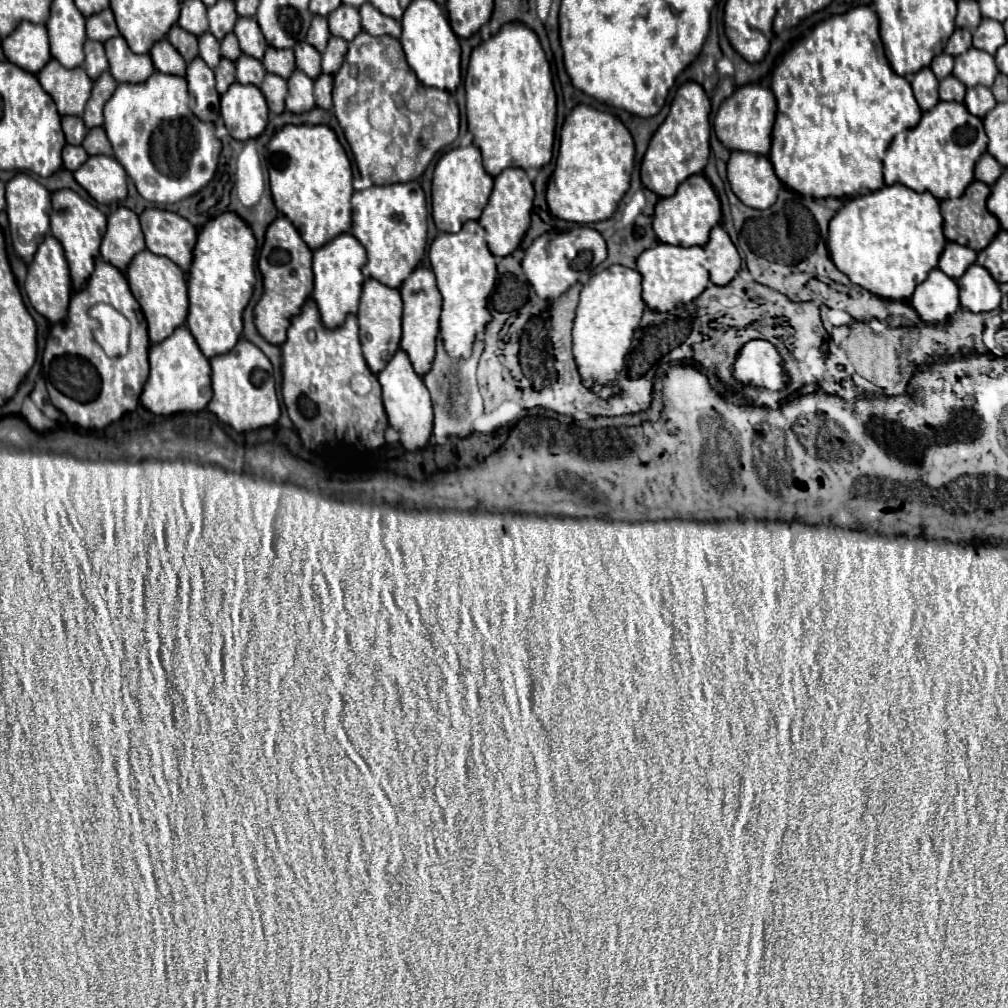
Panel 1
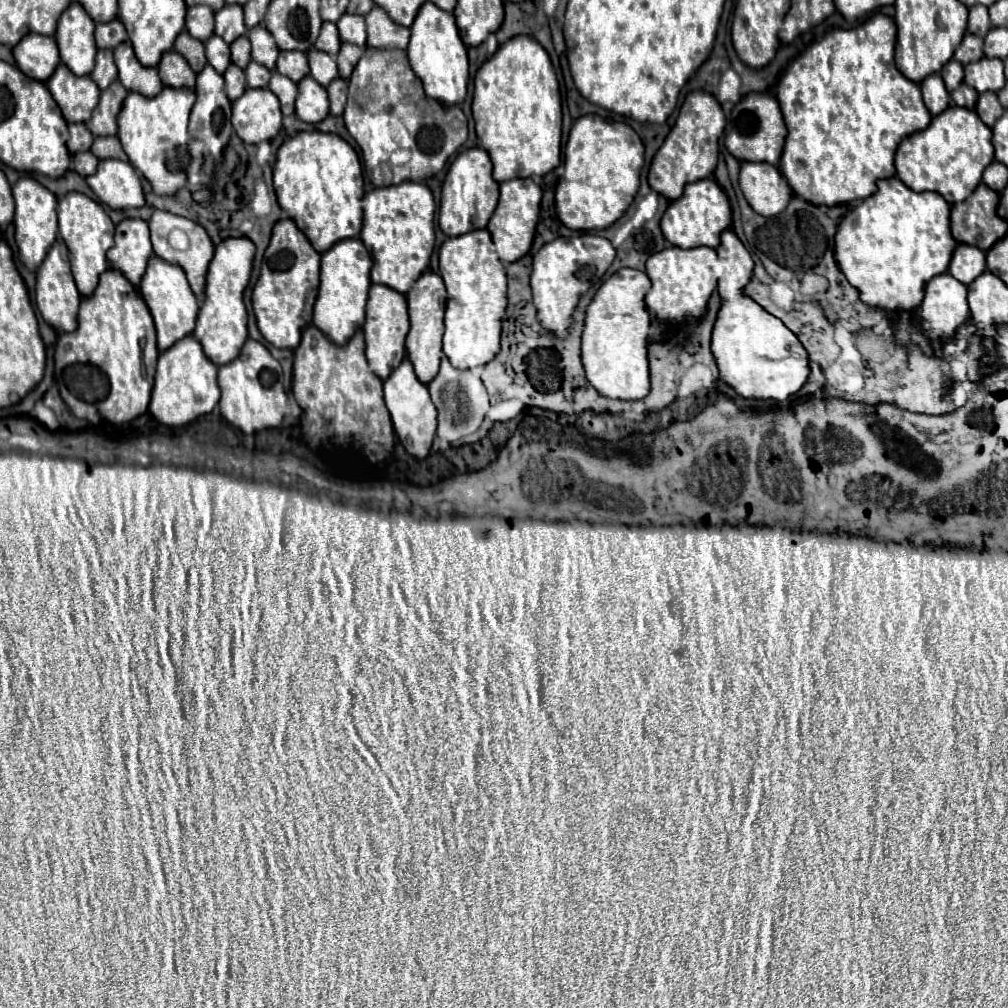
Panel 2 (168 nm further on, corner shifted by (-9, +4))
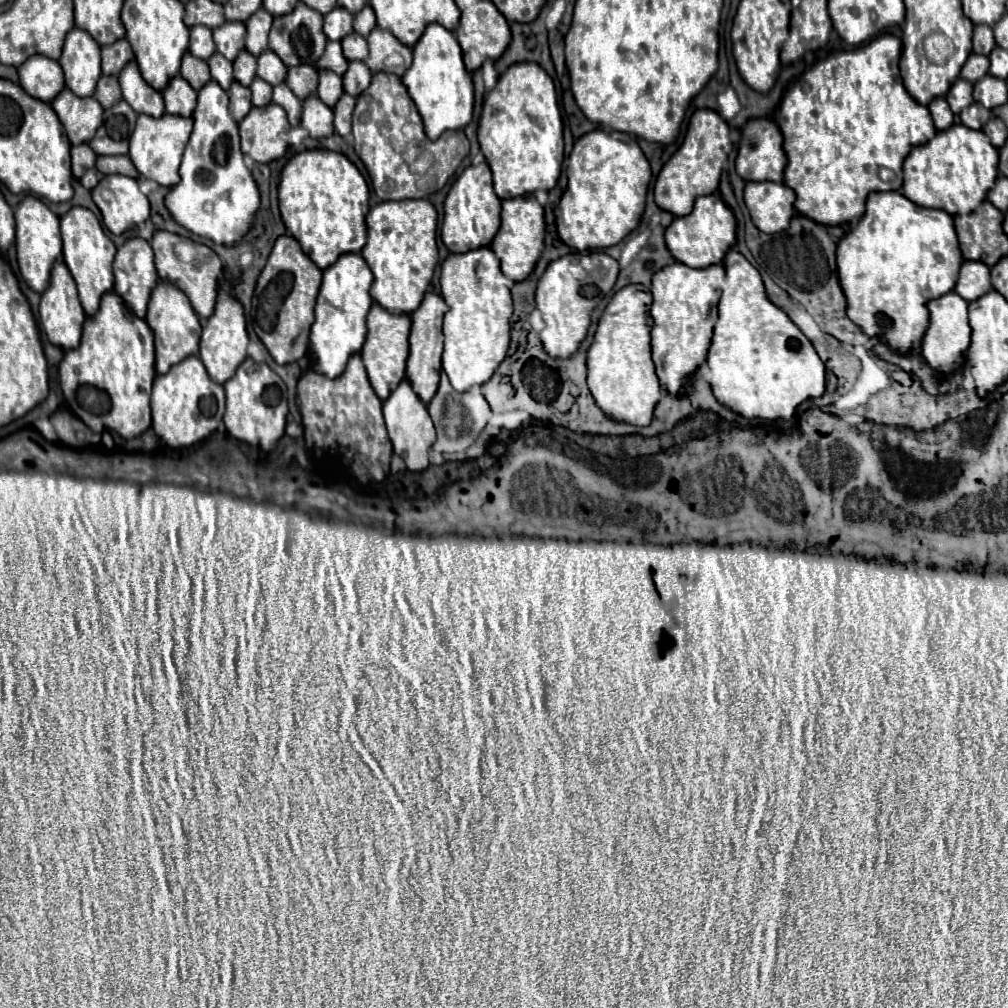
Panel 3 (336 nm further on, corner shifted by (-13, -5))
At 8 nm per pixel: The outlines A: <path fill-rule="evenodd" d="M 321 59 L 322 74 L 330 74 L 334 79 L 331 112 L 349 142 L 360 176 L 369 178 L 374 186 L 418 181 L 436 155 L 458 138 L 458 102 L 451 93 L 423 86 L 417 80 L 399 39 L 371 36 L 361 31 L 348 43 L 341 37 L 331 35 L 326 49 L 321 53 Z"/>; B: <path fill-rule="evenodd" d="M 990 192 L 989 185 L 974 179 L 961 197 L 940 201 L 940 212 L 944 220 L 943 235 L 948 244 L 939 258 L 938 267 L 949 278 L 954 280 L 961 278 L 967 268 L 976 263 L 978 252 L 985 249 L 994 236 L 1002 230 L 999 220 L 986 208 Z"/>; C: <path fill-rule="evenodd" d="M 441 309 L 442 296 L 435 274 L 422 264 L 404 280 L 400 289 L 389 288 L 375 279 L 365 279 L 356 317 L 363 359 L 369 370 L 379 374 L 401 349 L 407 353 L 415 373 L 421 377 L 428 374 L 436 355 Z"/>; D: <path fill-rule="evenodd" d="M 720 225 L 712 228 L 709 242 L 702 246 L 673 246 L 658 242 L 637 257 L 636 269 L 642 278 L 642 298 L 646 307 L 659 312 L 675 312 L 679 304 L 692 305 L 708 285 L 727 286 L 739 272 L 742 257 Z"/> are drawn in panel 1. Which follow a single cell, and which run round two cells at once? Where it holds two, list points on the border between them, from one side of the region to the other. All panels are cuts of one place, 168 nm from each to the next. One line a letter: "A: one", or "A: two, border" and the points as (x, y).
A: two, border (349, 43), (344, 59), (334, 75)
B: two, border (948, 242), (952, 241), (971, 247), (977, 253)
C: two, border (400, 289), (400, 300), (402, 302), (400, 348)
D: two, border (704, 247), (707, 265), (710, 283)

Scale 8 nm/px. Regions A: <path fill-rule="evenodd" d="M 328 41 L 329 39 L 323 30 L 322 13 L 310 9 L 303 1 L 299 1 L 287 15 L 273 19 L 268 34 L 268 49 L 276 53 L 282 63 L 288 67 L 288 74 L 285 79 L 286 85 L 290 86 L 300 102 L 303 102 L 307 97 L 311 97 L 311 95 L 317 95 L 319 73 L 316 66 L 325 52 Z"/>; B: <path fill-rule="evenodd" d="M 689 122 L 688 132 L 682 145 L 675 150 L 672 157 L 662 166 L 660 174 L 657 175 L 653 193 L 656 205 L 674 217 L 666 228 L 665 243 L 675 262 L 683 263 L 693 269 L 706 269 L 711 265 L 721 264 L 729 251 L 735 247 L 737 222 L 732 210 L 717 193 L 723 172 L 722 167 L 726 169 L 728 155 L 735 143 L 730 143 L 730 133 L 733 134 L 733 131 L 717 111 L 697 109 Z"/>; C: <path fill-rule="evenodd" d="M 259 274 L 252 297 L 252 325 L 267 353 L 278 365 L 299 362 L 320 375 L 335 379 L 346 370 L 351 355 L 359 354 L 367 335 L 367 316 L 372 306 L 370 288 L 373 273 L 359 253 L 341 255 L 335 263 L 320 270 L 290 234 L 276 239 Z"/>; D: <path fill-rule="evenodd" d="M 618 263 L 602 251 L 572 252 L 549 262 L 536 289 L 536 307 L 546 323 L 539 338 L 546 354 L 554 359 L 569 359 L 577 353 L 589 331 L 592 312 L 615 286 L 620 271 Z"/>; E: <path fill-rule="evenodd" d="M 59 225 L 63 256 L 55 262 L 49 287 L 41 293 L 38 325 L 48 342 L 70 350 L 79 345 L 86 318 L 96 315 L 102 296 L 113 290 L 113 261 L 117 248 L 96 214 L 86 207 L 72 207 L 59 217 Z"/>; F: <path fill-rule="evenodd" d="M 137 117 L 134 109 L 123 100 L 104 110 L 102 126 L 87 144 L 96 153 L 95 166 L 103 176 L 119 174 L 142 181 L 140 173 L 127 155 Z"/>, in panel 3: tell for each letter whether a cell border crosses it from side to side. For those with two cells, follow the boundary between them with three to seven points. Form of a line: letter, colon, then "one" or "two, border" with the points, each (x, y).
A: two, border (315, 67), (310, 64), (297, 64), (288, 68)
B: two, border (716, 193), (700, 195), (693, 202), (689, 213), (684, 216), (674, 217)
C: two, border (323, 270), (314, 303), (314, 317), (309, 327), (308, 345), (303, 362)
D: one
E: two, border (62, 258), (76, 286), (79, 303), (87, 316)
F: two, border (126, 155), (101, 154), (97, 156)

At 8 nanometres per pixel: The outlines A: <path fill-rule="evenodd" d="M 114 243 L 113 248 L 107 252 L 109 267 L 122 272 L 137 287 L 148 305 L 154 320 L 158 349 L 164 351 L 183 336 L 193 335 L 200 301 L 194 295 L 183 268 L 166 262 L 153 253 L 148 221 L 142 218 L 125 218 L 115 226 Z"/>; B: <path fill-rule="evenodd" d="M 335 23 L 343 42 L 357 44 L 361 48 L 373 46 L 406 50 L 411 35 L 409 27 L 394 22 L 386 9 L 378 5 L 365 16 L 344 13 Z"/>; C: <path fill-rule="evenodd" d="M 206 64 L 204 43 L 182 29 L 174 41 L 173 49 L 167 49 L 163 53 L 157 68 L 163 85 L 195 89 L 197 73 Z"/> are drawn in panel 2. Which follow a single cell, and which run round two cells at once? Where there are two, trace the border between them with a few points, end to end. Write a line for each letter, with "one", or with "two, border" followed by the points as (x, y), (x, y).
A: two, border (153, 253), (147, 260), (137, 287)
B: two, border (364, 16), (366, 31), (367, 45)
C: two, border (173, 49), (185, 58), (196, 73)

